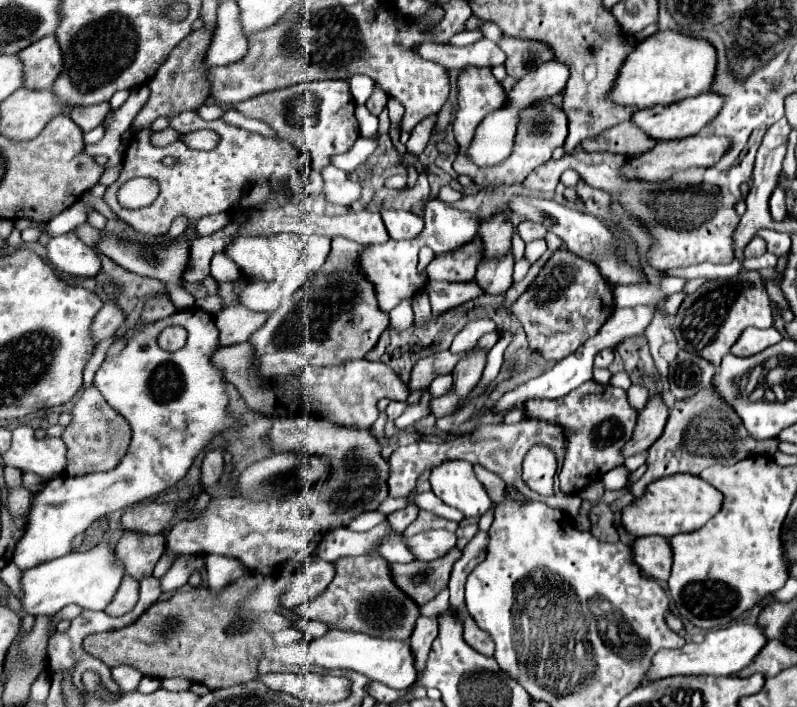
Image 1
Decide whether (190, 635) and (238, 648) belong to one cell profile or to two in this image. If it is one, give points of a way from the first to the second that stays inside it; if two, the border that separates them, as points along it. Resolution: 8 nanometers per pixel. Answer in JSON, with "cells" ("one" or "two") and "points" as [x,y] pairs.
{"cells":"one","points":[[214,646]]}

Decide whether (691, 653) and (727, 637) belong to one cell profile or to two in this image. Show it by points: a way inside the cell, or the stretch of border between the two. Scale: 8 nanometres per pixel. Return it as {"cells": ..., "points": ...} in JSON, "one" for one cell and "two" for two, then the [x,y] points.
{"cells":"one","points":[[717,640]]}

